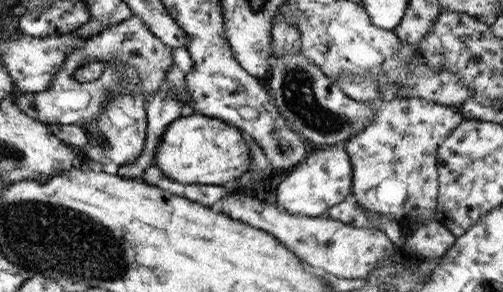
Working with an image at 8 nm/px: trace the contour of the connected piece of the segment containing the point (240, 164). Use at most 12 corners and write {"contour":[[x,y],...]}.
{"contour":[[201,114],[160,139],[154,171],[234,187],[251,166],[245,133]]}

